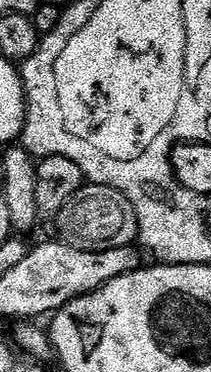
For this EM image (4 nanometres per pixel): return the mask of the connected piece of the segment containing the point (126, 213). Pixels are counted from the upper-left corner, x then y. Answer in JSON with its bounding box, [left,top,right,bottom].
[54,184,139,251]

